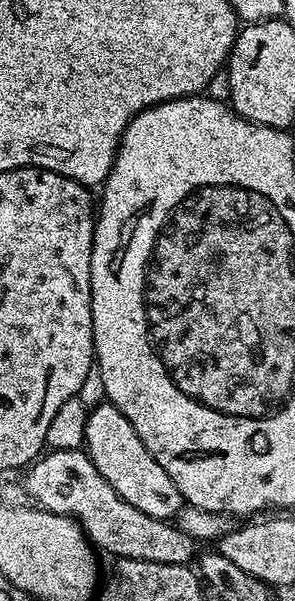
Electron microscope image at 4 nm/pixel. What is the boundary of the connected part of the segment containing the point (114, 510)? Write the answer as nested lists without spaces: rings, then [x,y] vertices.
[[[83,449],[44,452],[26,473],[27,478],[23,481],[23,489],[28,497],[26,500],[44,513],[74,517],[96,550],[104,549],[112,553],[115,559],[149,559],[149,563],[186,565],[196,560],[197,542],[192,537],[180,531],[178,524],[150,518],[130,506],[102,477]]]

